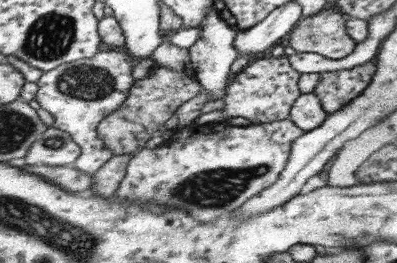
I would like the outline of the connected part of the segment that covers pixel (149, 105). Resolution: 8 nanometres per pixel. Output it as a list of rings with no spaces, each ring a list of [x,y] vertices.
[[[155,64],[149,76],[136,81],[123,107],[99,125],[99,137],[104,139],[114,156],[138,154],[146,149],[146,143],[155,136],[155,132],[158,132],[166,121],[170,121],[182,105],[199,96],[202,89],[192,71],[178,71]]]

